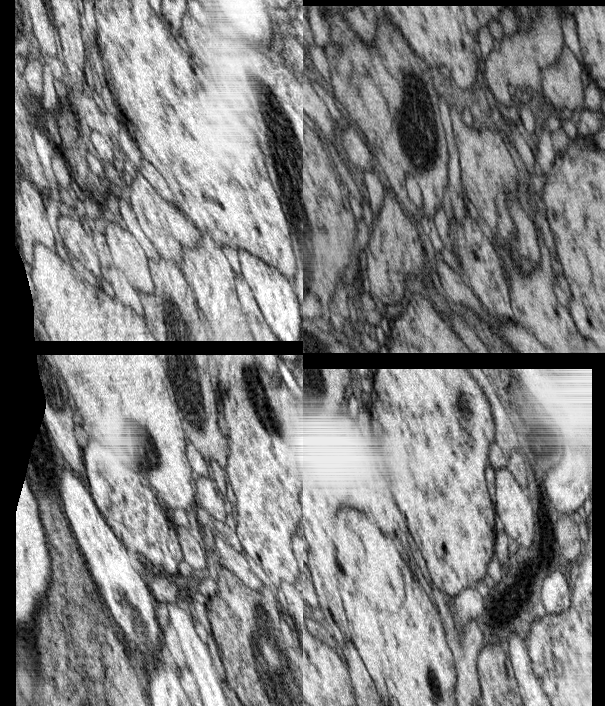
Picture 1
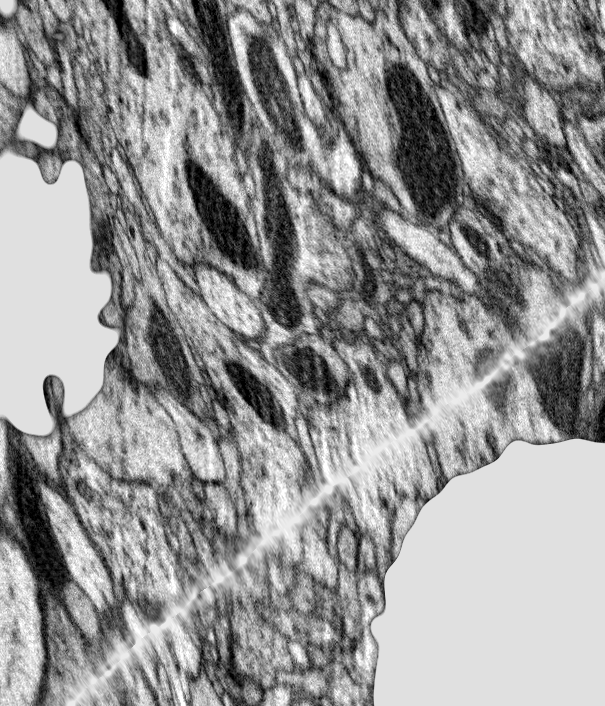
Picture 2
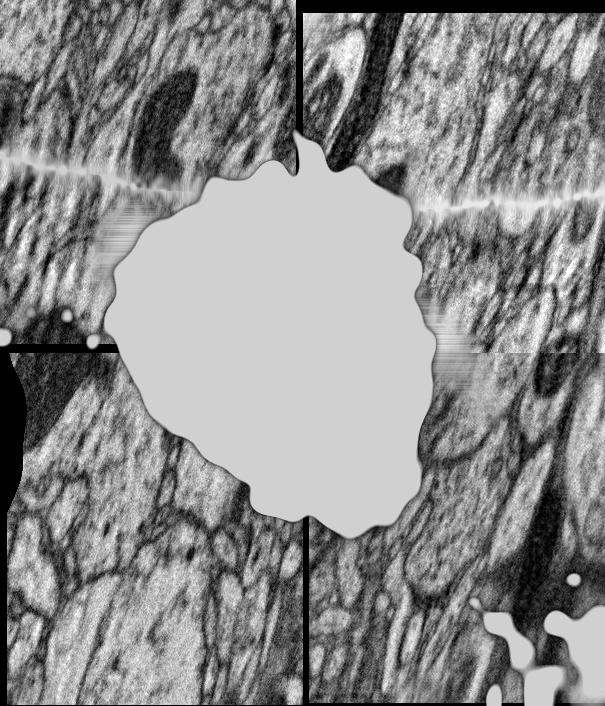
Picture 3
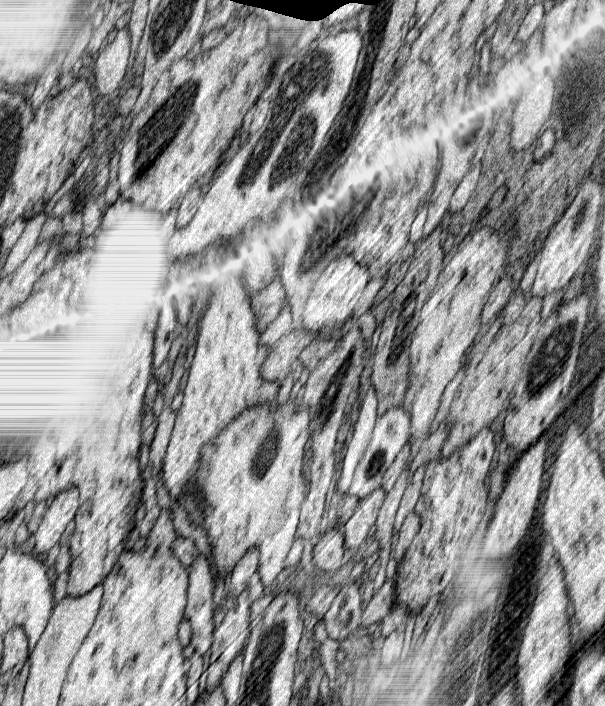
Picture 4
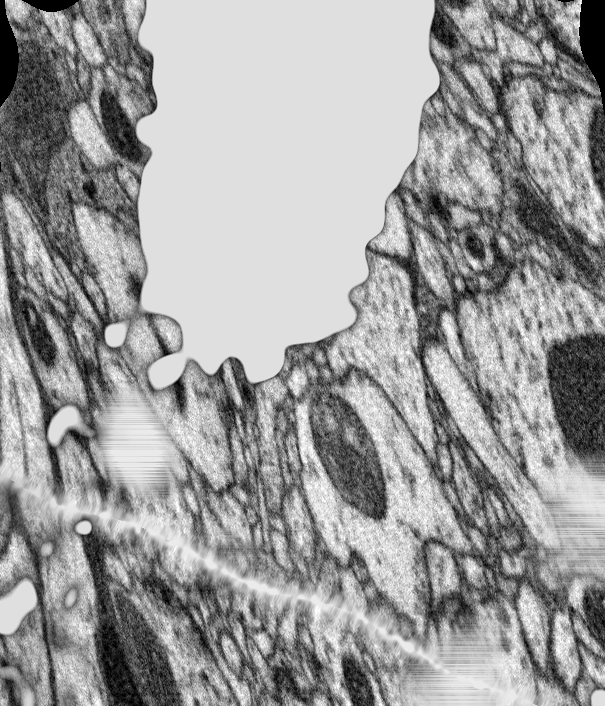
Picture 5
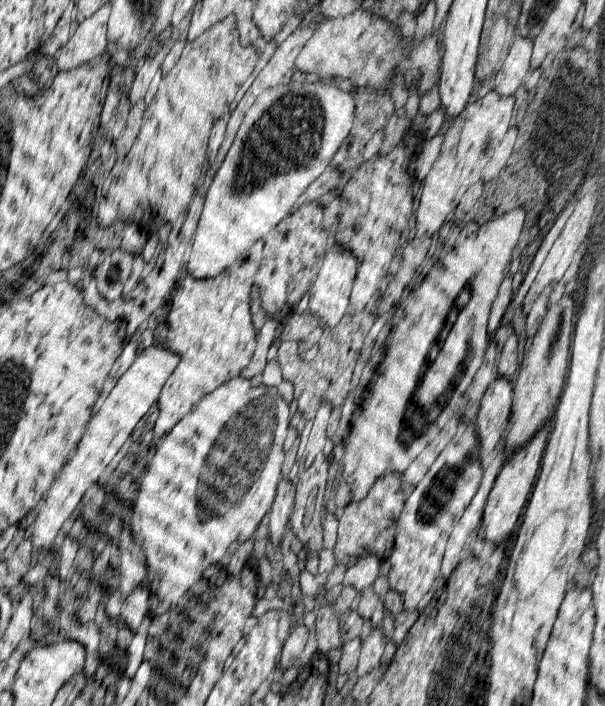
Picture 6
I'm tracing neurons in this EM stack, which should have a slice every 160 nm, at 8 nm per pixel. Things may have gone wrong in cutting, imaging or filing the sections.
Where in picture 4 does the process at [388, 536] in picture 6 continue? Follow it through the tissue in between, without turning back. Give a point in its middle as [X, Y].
[356, 528]

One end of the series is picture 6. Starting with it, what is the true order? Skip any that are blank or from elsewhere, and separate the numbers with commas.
6, 5, 4, 3, 2, 1

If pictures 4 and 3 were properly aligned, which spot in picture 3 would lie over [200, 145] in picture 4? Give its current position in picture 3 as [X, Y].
[193, 140]

